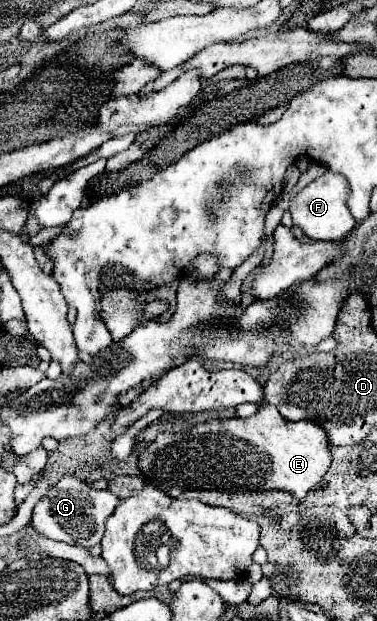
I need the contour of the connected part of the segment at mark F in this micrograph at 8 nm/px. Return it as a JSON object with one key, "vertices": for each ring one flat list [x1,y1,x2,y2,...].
{"vertices":[[327,172,309,186,305,186,301,192,297,192,295,198,289,202,289,212,293,218,293,224,299,226,309,238,313,240,341,240,353,226,355,220,347,208,347,196,349,188,343,176]]}

